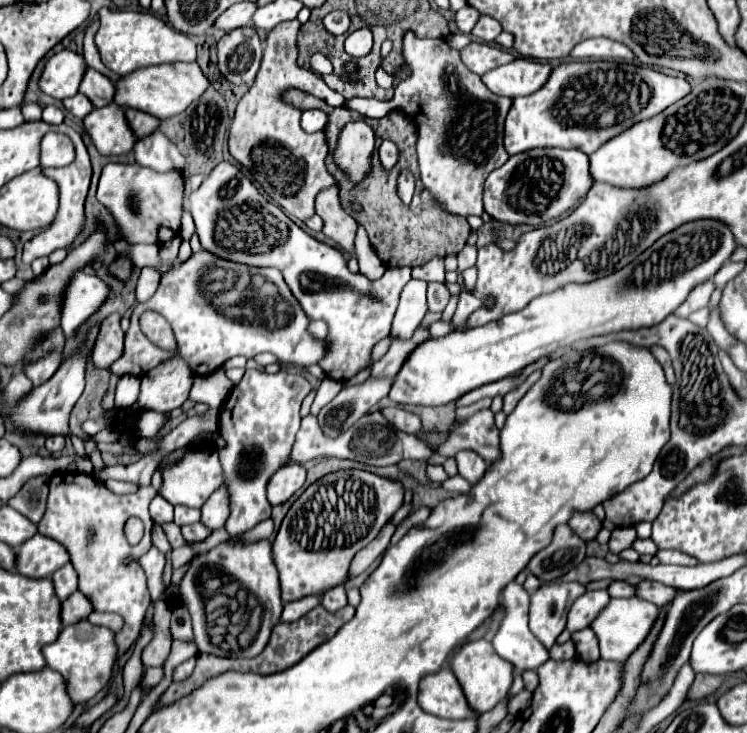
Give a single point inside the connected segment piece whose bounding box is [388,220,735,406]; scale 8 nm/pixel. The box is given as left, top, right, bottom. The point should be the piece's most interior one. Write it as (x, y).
(441, 370)

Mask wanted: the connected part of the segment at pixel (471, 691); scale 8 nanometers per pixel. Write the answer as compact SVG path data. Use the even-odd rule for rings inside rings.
M483 638L467 642L459 650L455 650L449 660L449 666L463 688L469 708L475 710L475 714L483 714L483 712L491 710L499 700L503 700L513 682L513 666L507 660L499 658L497 652L491 648L491 642L487 642Z

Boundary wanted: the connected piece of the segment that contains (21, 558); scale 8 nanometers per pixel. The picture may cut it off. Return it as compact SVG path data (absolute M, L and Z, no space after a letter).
M35 534L25 540L15 556L17 572L27 578L49 578L51 572L69 562L67 550L59 542L49 540L43 534Z

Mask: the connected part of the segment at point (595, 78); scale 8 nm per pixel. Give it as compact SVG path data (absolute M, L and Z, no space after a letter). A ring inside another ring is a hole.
M567 62L553 68L547 84L535 94L515 98L505 120L505 150L509 156L531 148L555 146L595 152L607 140L633 124L647 120L687 96L691 86L683 78L665 76L651 68L617 62Z

